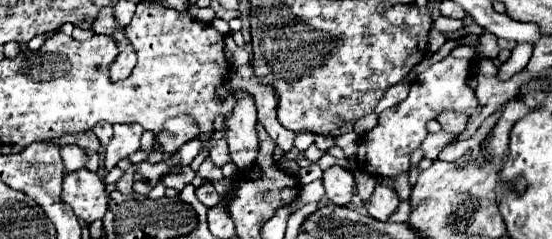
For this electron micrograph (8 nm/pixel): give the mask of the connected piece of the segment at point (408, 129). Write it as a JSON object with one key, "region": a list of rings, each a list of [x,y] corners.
{"region":[[[445,57],[437,61],[433,67],[429,67],[425,73],[417,77],[417,81],[411,85],[407,99],[403,99],[399,105],[383,111],[379,115],[379,123],[367,131],[357,149],[357,165],[361,171],[367,171],[371,175],[379,177],[393,177],[397,179],[397,195],[401,199],[409,199],[411,187],[407,181],[407,175],[403,171],[409,167],[409,157],[415,149],[419,149],[421,141],[427,137],[427,121],[437,119],[443,111],[457,111],[465,115],[473,115],[479,107],[475,89],[467,83],[469,75],[473,71],[471,59],[453,59]]]}

